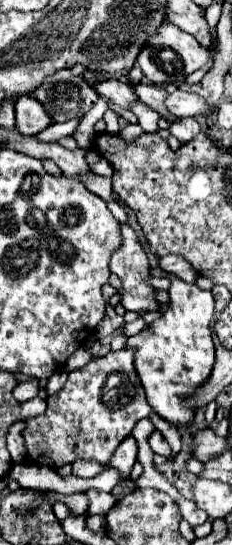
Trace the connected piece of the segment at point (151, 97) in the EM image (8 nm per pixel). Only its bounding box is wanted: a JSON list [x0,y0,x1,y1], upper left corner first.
[133,83,175,123]

